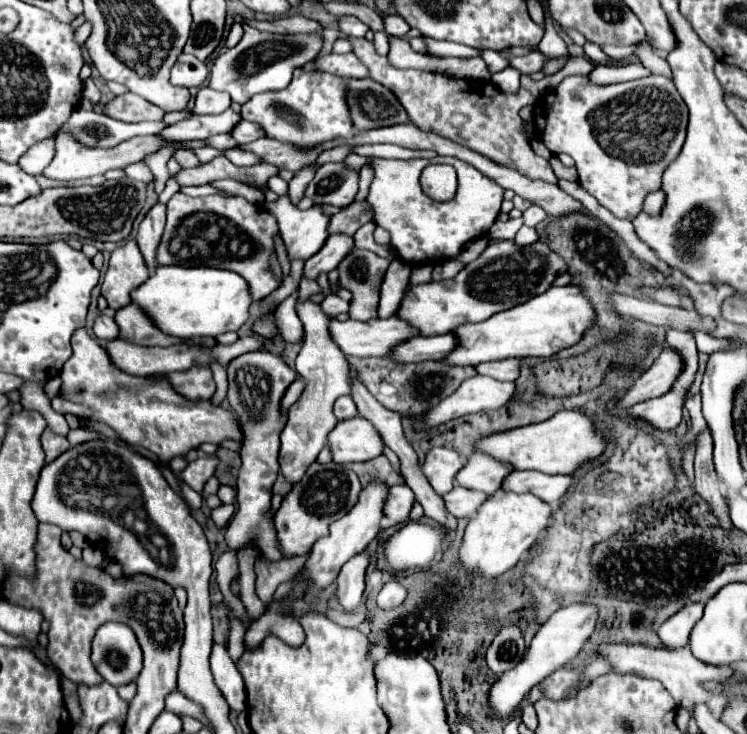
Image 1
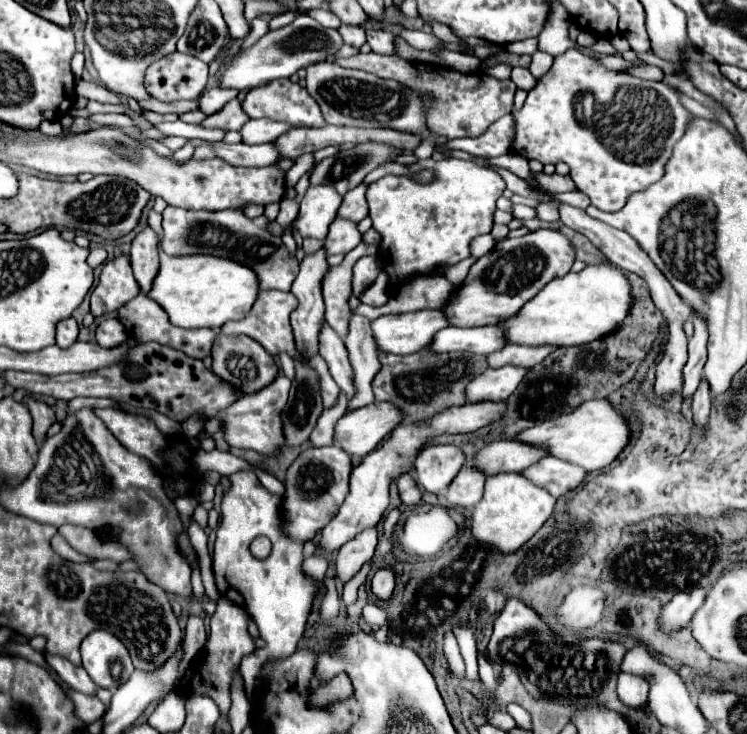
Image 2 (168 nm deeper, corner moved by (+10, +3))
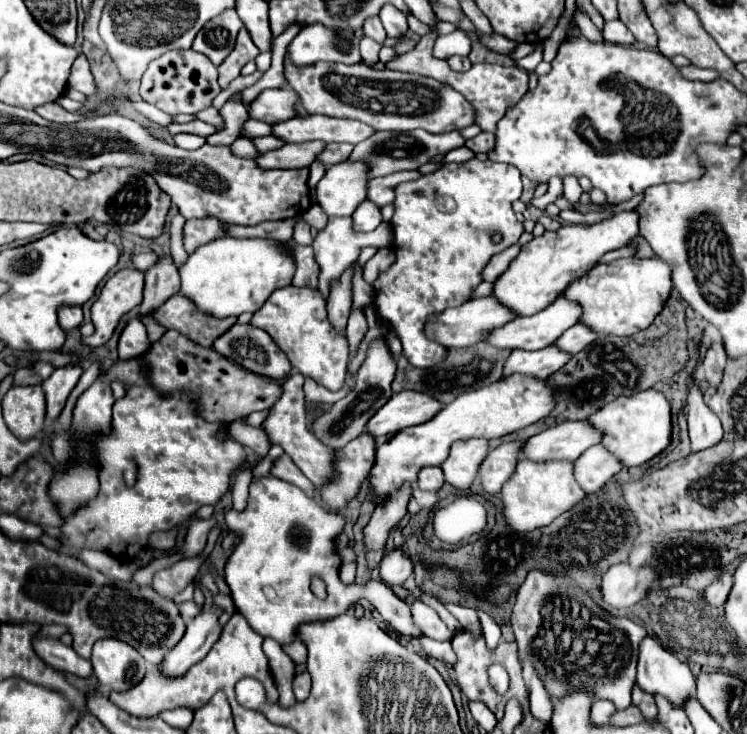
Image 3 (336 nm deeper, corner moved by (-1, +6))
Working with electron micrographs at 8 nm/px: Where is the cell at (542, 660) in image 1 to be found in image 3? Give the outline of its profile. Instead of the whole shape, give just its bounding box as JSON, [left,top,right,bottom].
[601,563,657,609]

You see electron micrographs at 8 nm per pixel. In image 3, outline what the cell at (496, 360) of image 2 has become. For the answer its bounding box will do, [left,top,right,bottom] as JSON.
[553,325,599,355]

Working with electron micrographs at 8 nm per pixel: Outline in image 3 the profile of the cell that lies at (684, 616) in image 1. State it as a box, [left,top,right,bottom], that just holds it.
[703,573,731,607]

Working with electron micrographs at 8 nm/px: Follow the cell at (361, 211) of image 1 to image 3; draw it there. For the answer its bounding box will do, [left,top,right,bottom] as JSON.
[367,171,419,207]

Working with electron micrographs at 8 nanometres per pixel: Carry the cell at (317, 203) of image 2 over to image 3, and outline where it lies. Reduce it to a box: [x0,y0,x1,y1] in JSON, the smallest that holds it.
[317,163,367,217]

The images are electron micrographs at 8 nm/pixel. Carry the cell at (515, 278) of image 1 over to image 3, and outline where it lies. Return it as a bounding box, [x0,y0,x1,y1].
[493,211,637,317]

